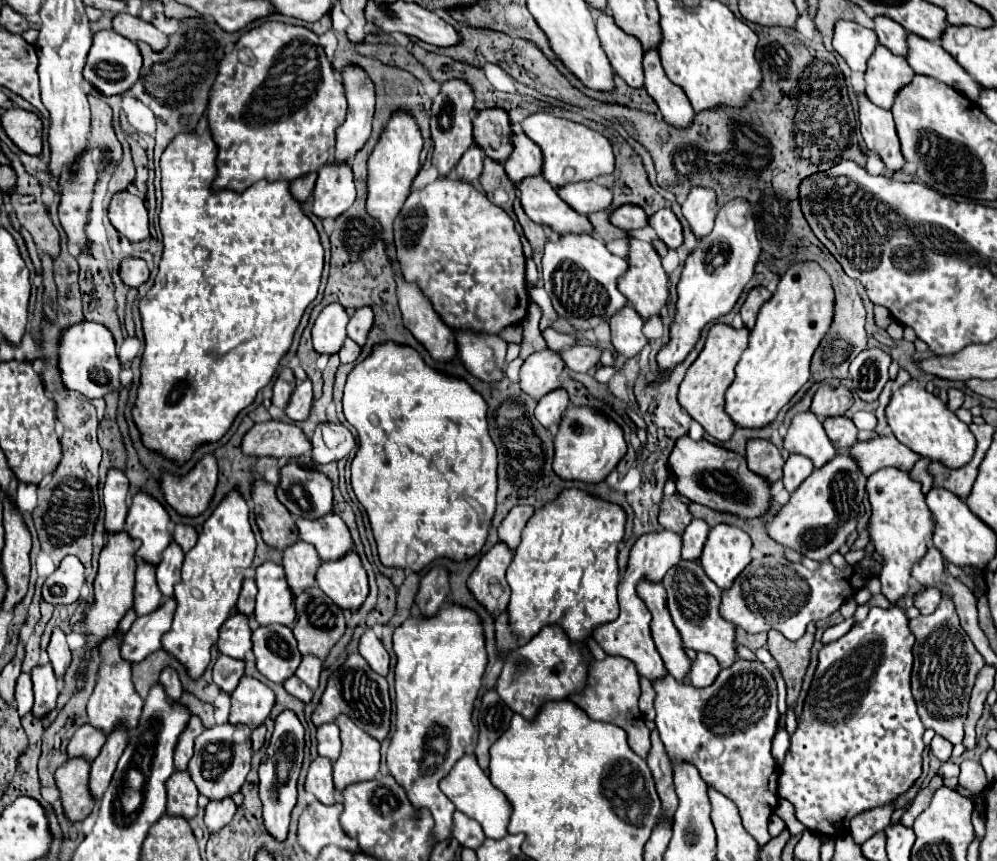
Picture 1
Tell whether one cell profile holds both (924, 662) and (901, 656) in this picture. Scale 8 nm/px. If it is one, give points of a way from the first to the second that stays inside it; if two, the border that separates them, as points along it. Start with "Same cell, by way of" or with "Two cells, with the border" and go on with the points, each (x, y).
Two cells, with the border (910, 620), (909, 628), (911, 628), (912, 635), (915, 635), (916, 638), (915, 645), (912, 649), (914, 662), (910, 677), (911, 690), (915, 701)

